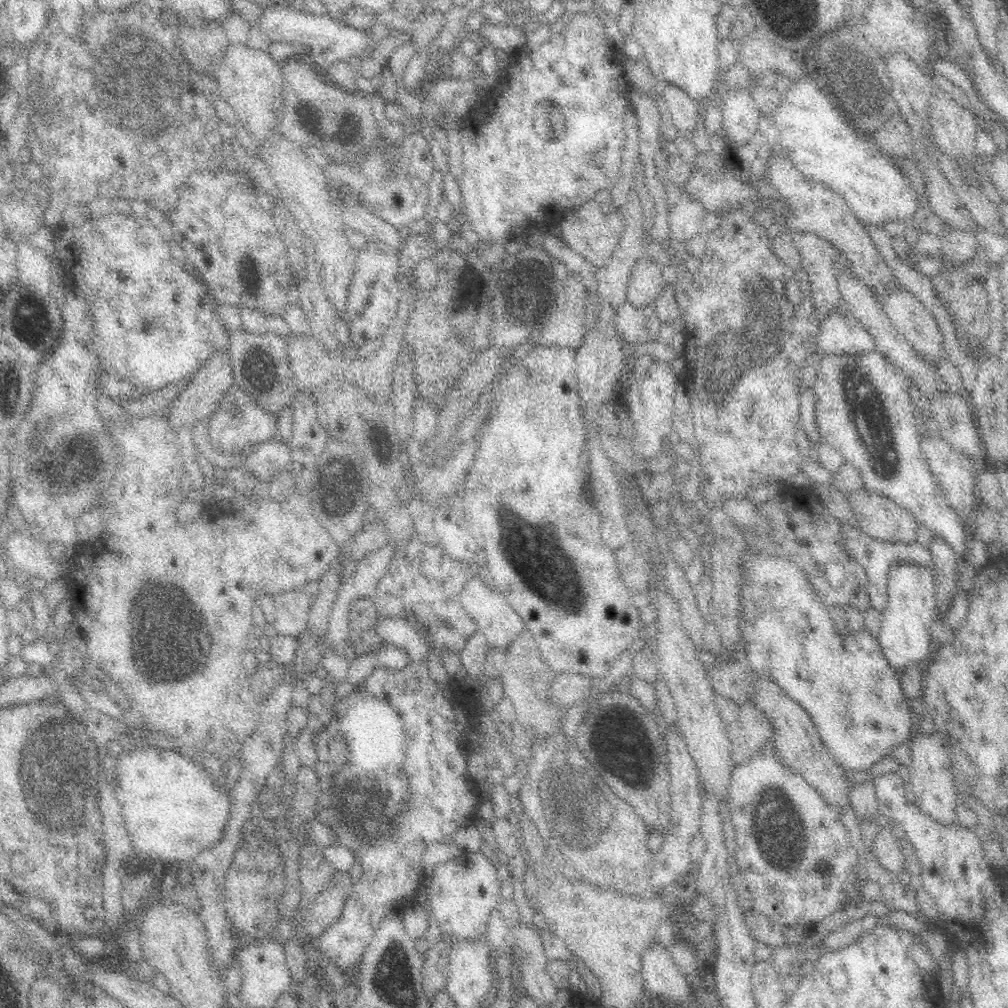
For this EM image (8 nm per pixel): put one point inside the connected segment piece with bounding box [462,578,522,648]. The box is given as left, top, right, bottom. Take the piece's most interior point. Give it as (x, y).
(492, 616)

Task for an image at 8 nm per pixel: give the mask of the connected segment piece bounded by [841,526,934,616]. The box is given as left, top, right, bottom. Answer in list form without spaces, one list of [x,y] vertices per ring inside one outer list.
[[[844,526],[841,528],[841,536],[845,539],[844,543],[846,543],[847,552],[856,558],[856,562],[860,563],[860,566],[864,567],[866,578],[868,579],[869,608],[880,616],[885,612],[887,606],[886,579],[890,567],[896,566],[898,561],[912,561],[932,571],[934,555],[930,550],[925,550],[920,543],[882,543],[868,536],[863,528],[852,529],[852,527],[849,527],[846,529]]]

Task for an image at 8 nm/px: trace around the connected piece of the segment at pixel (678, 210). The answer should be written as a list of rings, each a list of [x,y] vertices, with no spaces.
[[[682,194],[677,204],[671,205],[669,216],[669,237],[672,240],[686,240],[700,230],[706,210],[700,200]]]

